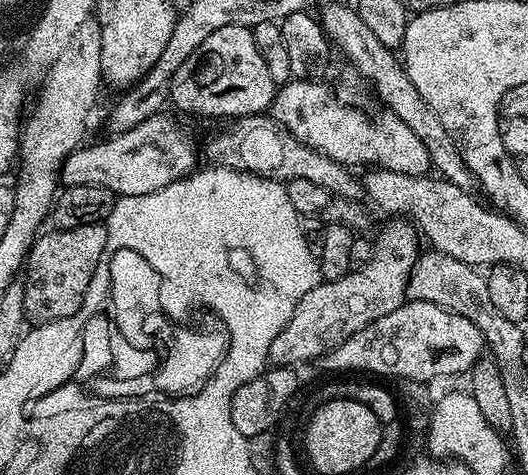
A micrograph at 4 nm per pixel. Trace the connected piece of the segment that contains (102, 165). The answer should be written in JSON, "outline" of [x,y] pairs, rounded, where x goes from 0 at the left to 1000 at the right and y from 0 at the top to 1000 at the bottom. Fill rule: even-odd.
{"outline":[[[313,238],[286,244],[261,265],[242,276],[214,284],[212,293],[178,307],[155,307],[121,337],[114,358],[114,381],[123,392],[178,389],[206,398],[222,413],[259,413],[261,408],[290,406],[292,400],[313,396],[314,389],[347,377],[369,360],[371,316],[358,286]]]}

